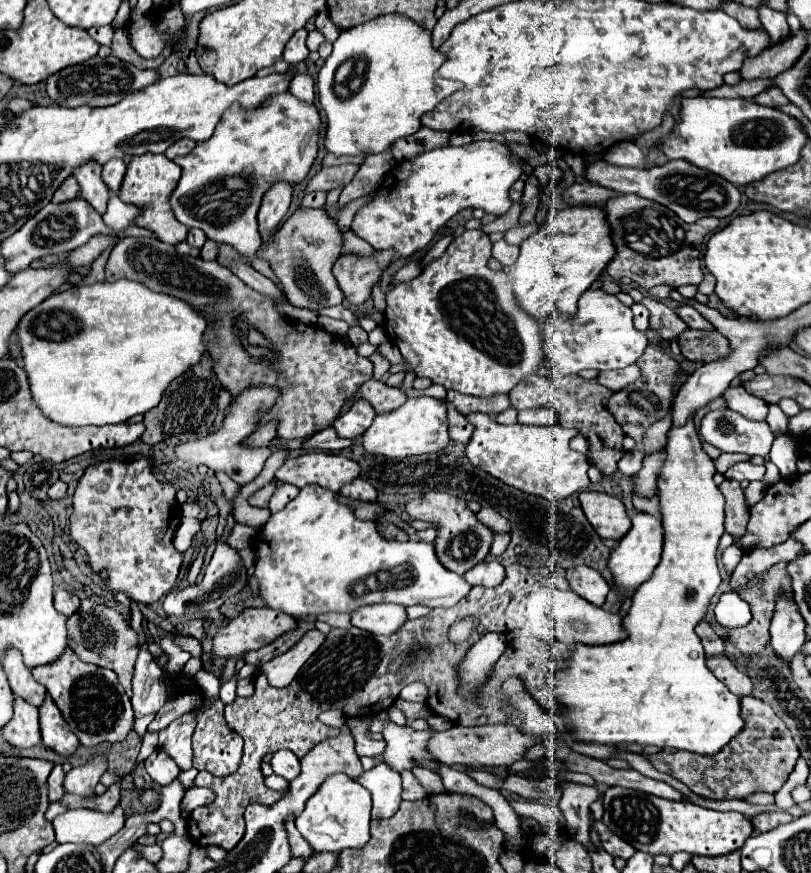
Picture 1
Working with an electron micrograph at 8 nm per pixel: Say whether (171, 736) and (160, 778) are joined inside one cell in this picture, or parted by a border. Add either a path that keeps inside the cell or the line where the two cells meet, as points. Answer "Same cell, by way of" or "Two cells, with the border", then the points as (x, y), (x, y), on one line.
Two cells, with the border (158, 749), (163, 749), (165, 750), (165, 752), (168, 752), (172, 756), (172, 759), (179, 765), (179, 768), (181, 768), (182, 771)

